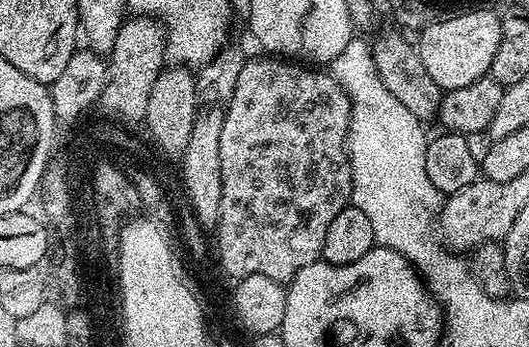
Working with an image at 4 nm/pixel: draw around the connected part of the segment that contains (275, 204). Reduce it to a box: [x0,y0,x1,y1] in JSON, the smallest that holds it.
[216,55,352,283]

